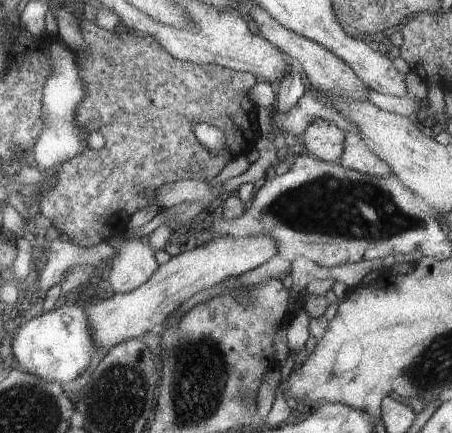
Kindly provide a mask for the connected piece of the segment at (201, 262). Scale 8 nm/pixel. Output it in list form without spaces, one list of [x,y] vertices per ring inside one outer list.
[[[222,235],[216,237],[202,247],[184,251],[176,257],[170,257],[166,265],[160,267],[160,271],[142,287],[138,287],[132,293],[116,293],[110,299],[94,303],[90,309],[86,309],[90,317],[90,325],[94,327],[94,337],[98,339],[102,353],[108,353],[110,349],[130,341],[130,339],[142,339],[146,333],[154,329],[162,329],[166,317],[182,305],[186,299],[194,297],[198,291],[210,289],[220,281],[228,281],[228,277],[238,277],[242,273],[248,273],[262,263],[270,261],[270,257],[278,255],[278,243],[272,235],[252,235],[252,237],[232,237]]]

